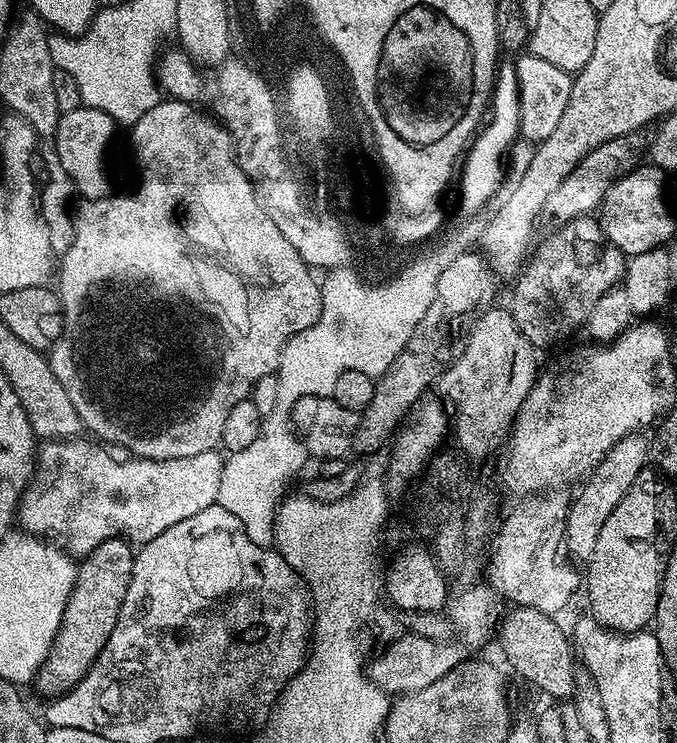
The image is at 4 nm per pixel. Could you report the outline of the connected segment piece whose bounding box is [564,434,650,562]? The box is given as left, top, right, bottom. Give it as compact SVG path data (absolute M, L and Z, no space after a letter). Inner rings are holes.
M644 434L627 436L604 455L602 462L579 485L580 493L576 497L573 495L568 505L564 531L564 547L573 561L587 562L590 554L594 554L594 545L598 543L598 534L602 534L602 526L606 526L606 518L614 514L614 506L618 506L626 490L634 486L634 478L645 471L647 460L650 460L649 437Z

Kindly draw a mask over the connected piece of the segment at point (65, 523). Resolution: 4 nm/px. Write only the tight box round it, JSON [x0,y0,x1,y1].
[18,438,224,558]

